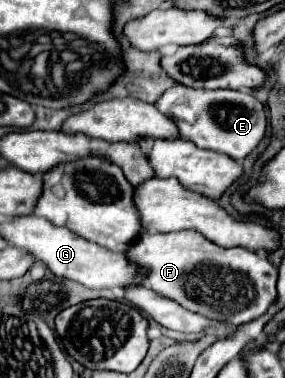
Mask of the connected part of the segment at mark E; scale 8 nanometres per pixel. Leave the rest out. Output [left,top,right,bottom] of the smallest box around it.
[155,84,267,162]

